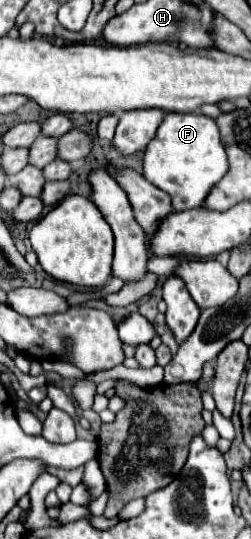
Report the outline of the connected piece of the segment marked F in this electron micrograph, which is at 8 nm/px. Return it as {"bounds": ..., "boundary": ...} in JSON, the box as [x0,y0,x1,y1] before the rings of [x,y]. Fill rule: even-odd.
{"bounds":[143,113,227,211],"boundary":[[[167,113],[163,123],[159,125],[155,137],[147,143],[143,151],[143,177],[165,191],[171,197],[173,211],[185,211],[193,207],[201,207],[203,199],[211,191],[211,187],[227,173],[227,155],[219,139],[219,129],[211,117],[201,113]]]}

